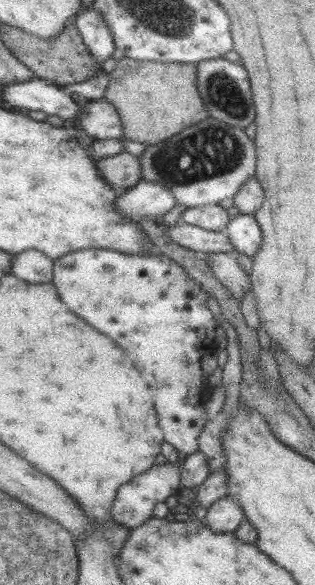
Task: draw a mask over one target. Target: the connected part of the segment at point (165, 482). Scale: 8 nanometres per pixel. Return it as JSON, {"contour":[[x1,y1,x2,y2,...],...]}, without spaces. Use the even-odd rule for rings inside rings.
{"contour":[[166,460,164,464,153,464,146,472,138,474,130,482,122,484,112,501,110,512,112,520,118,524,123,524,129,529,141,525,145,520,152,517,152,508,156,502,164,502,169,496,177,496,182,489,180,482,181,468,176,462]]}

